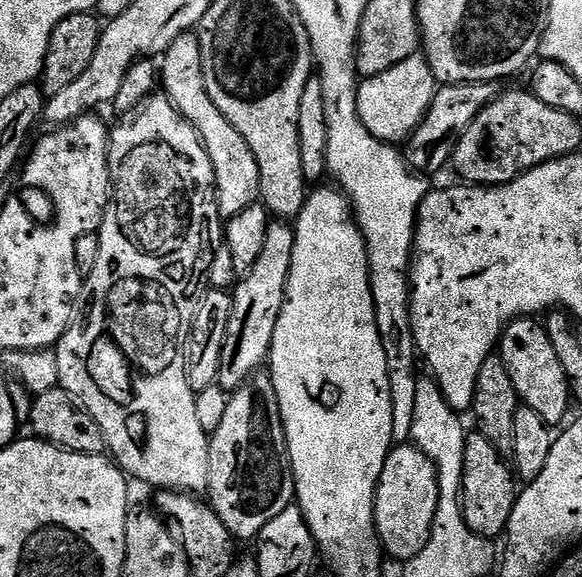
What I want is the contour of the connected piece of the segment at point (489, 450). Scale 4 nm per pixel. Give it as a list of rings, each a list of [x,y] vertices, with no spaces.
[[[476,431],[465,439],[463,451],[463,479],[461,480],[461,510],[467,527],[475,535],[486,539],[500,538],[508,530],[511,511],[519,504],[514,470],[491,442]]]

